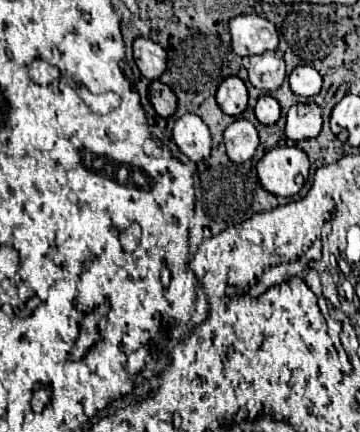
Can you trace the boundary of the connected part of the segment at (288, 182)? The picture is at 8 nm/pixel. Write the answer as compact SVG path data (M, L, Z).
M278 146L266 150L262 160L256 164L258 182L274 196L298 194L300 186L294 182L294 176L302 174L304 178L308 178L308 170L308 156L296 146Z

